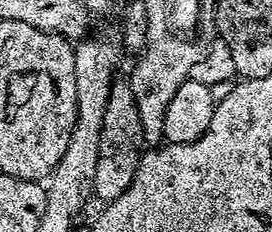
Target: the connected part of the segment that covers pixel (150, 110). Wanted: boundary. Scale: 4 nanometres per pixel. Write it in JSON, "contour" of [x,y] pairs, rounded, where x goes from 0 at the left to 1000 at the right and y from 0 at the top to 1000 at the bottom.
{"contour":[[[585,147],[574,164],[570,151],[544,159],[518,228],[500,246],[515,250],[482,302],[474,349],[489,414],[504,431],[526,591],[544,616],[581,616],[603,591],[607,474],[621,466],[621,431],[636,431],[651,379],[665,379],[665,362],[702,332],[702,284],[739,259],[746,220],[743,194],[728,198],[658,147]]]}

